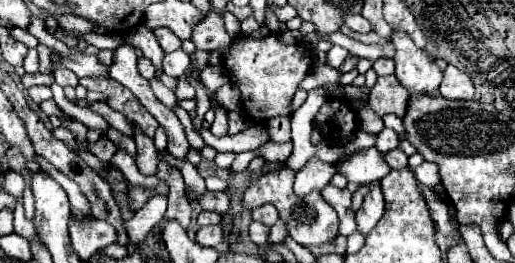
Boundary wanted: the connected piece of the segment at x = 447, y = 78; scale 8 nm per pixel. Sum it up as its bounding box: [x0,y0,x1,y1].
[440,65,474,101]

